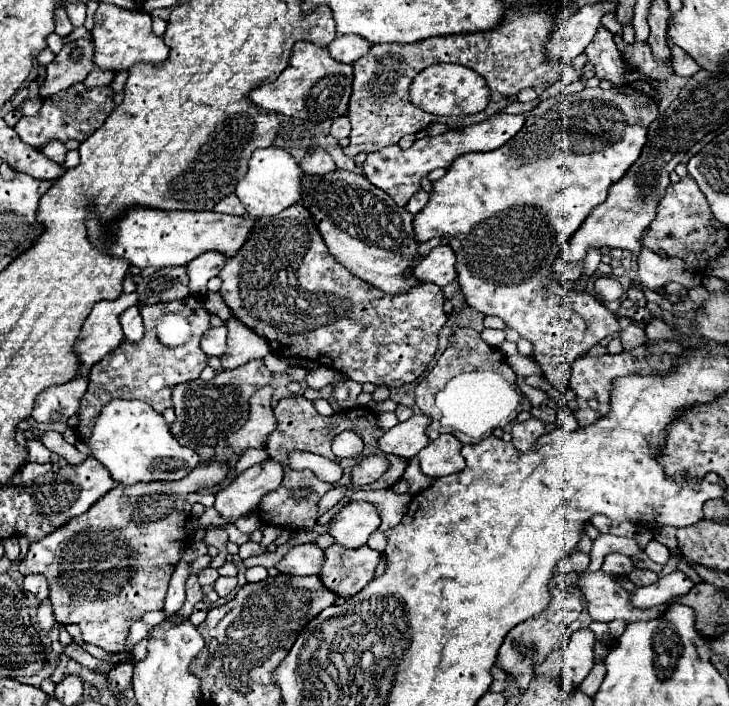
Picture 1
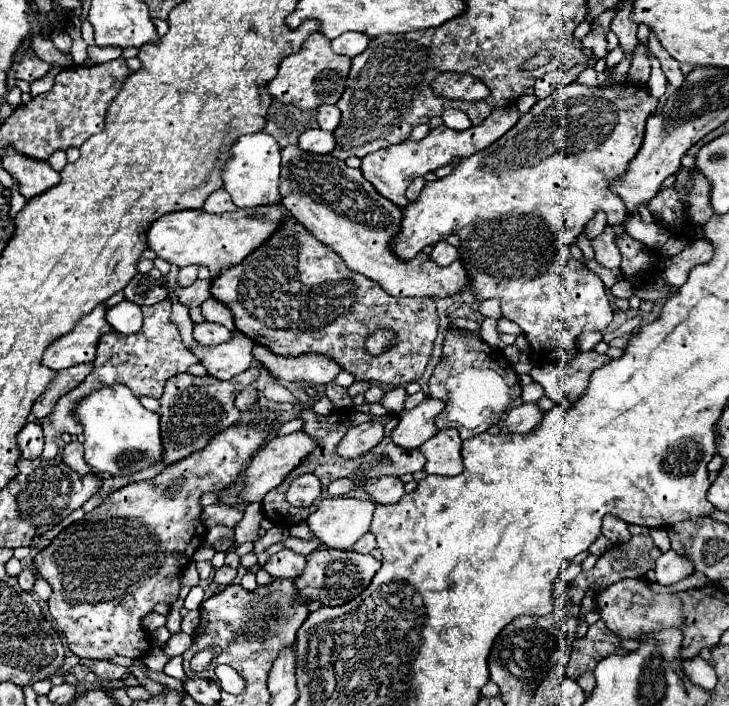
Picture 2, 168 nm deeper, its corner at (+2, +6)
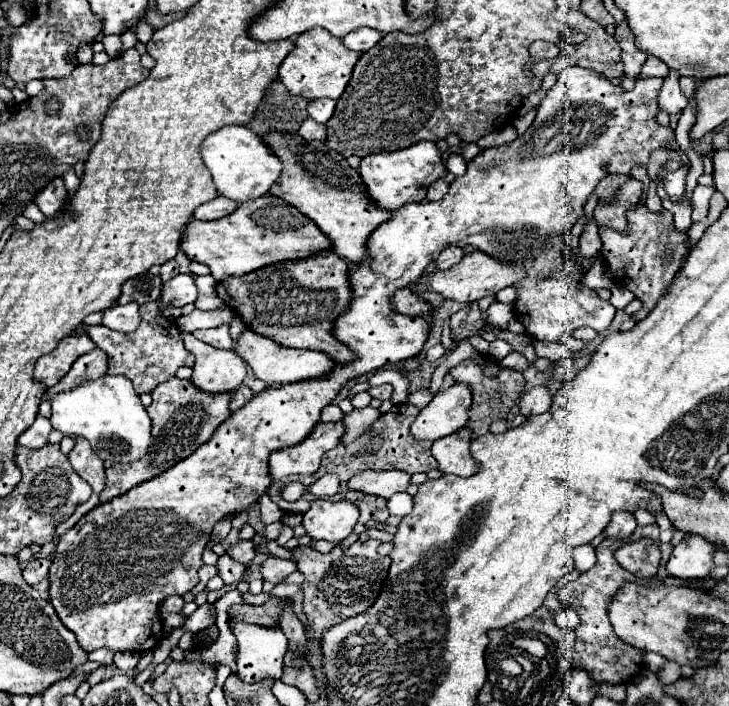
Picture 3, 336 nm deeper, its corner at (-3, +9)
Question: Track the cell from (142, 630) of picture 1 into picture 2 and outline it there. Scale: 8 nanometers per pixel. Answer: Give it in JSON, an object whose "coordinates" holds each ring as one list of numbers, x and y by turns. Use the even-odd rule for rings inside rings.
{"coordinates":[[149,613,149,615,143,619,143,629,145,629,147,633,153,633,155,629,163,627,165,621,167,621,167,619,165,619,163,615,159,615,159,613]]}

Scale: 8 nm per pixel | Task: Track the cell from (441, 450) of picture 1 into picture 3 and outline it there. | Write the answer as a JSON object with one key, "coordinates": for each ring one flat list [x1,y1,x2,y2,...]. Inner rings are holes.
{"coordinates":[[460,428,456,434,444,436,432,444,432,456,438,462,438,470,442,474,456,474,456,476,472,476,480,466,470,454,472,430]]}

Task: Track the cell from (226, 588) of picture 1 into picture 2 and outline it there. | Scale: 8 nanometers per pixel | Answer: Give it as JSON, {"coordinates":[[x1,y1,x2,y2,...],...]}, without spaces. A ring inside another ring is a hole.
{"coordinates":[[223,565,221,569,217,569,217,571,215,571,213,581,217,581,217,583,219,583,219,585,223,585,223,587,227,587,227,585,231,585,231,583,233,583,235,575,237,575,237,571,235,571,235,569,231,569,231,567]]}

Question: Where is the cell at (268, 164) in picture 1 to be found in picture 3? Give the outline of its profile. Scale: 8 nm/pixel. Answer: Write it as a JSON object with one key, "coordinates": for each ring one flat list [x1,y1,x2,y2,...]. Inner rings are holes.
{"coordinates":[[224,126,208,134,200,144,200,156,206,168,212,172,218,194,236,202,264,196,272,182,276,182,276,178,280,176,282,168,282,162,268,150,262,138,258,134,252,134,252,130,248,130,246,126]]}

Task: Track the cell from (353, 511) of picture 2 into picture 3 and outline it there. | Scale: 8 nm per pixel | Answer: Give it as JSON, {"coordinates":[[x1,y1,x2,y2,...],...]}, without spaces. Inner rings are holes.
{"coordinates":[[318,498,304,514,302,526,312,540,340,542,352,534,358,516,358,508,350,502,330,502]]}

